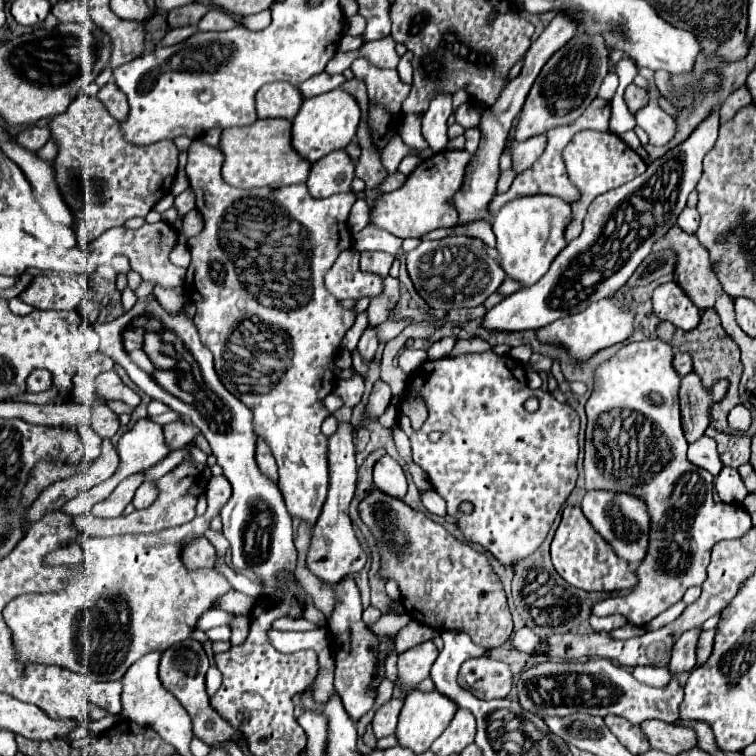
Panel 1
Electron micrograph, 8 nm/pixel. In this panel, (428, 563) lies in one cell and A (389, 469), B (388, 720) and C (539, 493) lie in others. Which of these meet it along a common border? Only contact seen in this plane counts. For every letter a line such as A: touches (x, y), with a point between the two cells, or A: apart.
A: touches (387, 493)
B: apart
C: touches (470, 543)

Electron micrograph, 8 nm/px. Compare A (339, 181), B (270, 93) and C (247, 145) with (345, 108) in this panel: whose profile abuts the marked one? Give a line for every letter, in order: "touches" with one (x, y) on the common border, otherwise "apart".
A: touches (328, 153)
B: touches (298, 109)
C: touches (293, 147)

